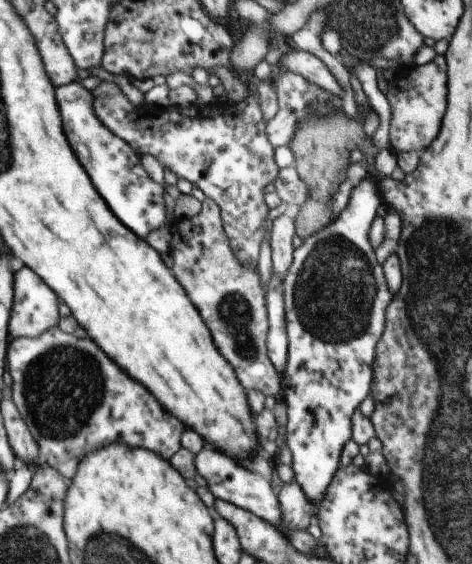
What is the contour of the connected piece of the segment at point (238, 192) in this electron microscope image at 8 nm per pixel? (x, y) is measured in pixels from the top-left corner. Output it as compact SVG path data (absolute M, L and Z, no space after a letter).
M101 81L100 87L92 91L92 94L94 95L95 113L111 132L132 145L139 155L142 156L146 153L153 155L162 163L164 169L172 169L178 178L188 179L195 187L201 189L207 198L215 201L220 207L223 229L239 263L246 268L257 267L260 245L266 237L266 233L270 231L269 225L267 228L265 226L270 209L265 204L263 191L269 183L277 179L280 167L274 160L274 147L266 134L266 123L255 89L250 86L248 96L242 102L216 101L208 105L195 103L187 106L185 110L175 106L165 110L147 103L139 107L132 105L115 82Z

